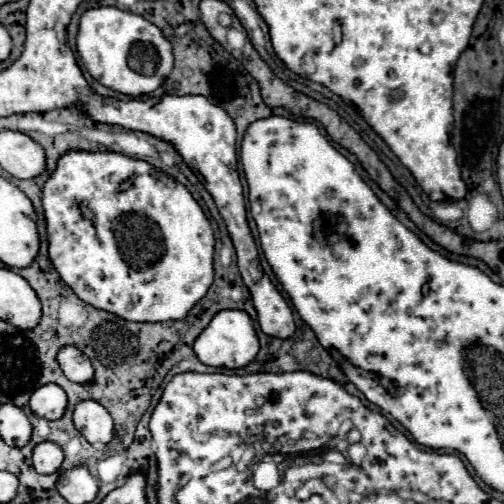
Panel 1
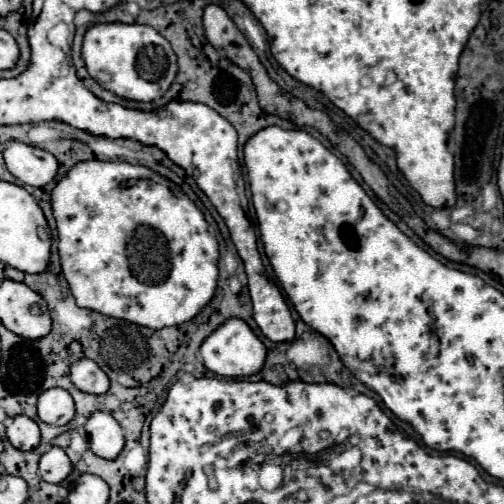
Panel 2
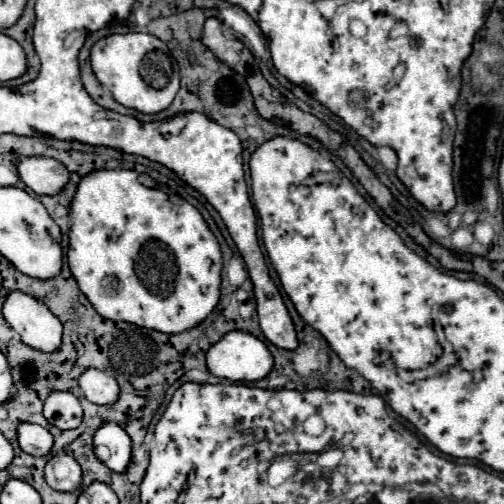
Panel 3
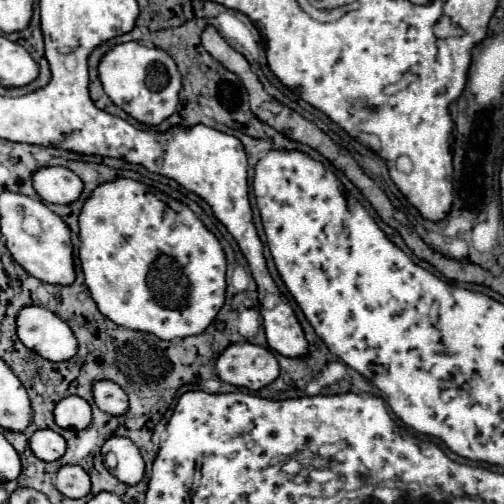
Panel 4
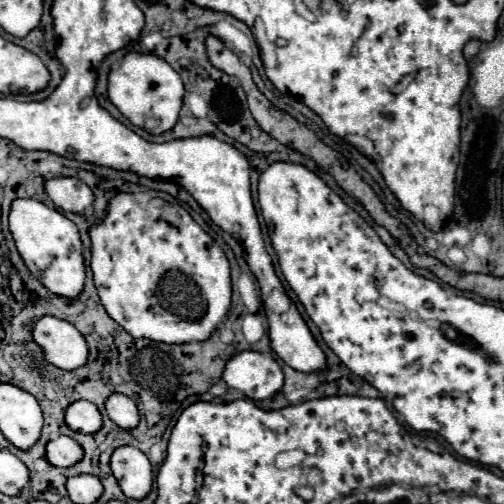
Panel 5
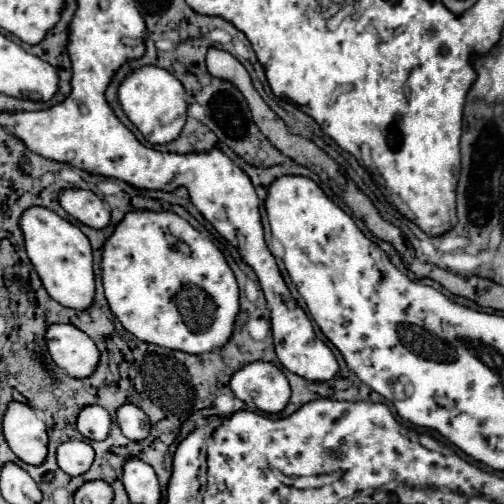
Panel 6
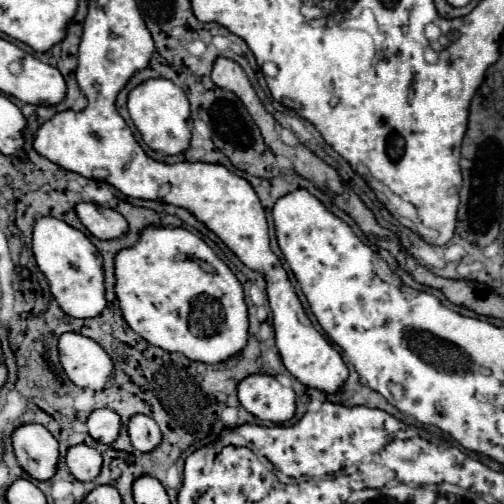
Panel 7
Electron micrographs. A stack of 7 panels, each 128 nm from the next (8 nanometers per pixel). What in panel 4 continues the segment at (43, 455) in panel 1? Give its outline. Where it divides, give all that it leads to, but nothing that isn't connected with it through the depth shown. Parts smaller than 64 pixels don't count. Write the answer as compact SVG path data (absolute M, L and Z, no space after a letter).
M64 466L56 474L56 488L68 498L84 498L90 486L90 476L80 466Z

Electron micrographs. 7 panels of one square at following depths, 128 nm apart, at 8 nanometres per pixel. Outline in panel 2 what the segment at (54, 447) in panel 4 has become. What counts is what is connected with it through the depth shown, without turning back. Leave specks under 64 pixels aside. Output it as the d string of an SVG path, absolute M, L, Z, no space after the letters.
M16 416L12 426L8 426L8 440L18 450L34 450L40 444L40 428L28 416Z

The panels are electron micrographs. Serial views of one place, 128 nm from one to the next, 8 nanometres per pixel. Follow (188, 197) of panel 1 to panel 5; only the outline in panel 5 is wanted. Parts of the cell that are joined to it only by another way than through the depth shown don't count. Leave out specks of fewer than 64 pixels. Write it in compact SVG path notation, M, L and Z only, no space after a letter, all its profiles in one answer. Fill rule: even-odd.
M116 194L112 200L110 200L110 206L108 206L108 214L106 218L100 222L100 224L94 224L92 230L90 230L90 238L92 238L92 272L94 272L94 284L98 288L98 296L106 308L106 312L110 314L110 318L114 322L118 322L132 338L148 338L148 340L154 340L154 342L164 342L164 344L188 344L188 342L204 342L210 338L210 334L218 328L218 324L224 320L224 316L228 314L230 310L230 304L232 304L232 284L230 284L230 264L224 256L224 252L214 246L214 240L184 212L184 218L180 222L180 226L172 226L168 222L164 222L158 214L154 212L148 212L146 208L140 208L134 200L132 200L132 194ZM152 298L160 298L160 306L152 306Z

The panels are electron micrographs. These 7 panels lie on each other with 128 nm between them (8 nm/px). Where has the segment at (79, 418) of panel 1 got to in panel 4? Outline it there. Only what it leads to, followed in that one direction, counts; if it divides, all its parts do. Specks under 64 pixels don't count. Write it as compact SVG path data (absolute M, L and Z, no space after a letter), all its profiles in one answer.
M112 436L106 440L102 454L104 458L110 454L110 460L112 460L110 472L126 486L136 486L144 478L146 464L140 456L138 446L132 440L122 436Z

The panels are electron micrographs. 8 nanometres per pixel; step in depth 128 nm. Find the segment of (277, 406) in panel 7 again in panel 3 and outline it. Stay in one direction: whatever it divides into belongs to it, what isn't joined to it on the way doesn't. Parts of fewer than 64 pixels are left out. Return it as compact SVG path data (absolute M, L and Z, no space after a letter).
M228 332L220 344L208 350L206 362L214 376L232 382L258 382L274 366L266 344L248 332Z

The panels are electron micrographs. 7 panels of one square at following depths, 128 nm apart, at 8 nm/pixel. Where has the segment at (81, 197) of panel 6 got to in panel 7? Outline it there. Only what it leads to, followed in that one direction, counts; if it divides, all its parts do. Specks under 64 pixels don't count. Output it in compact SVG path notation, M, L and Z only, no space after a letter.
M78 204L76 214L88 232L98 240L116 240L128 232L128 222L122 214L96 204Z

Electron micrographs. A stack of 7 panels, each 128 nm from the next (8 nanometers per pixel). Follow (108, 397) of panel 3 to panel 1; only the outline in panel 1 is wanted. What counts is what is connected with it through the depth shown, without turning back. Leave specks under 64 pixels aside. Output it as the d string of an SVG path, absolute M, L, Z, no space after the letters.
M74 346L62 348L58 352L58 364L60 364L62 372L66 374L66 378L76 384L88 384L94 380L94 368L92 368L88 356L84 362L84 354Z

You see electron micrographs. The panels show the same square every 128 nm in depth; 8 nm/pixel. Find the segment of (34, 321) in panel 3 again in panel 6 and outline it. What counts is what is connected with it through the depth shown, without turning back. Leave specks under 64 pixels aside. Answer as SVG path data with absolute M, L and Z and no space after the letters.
M54 324L46 332L52 360L72 378L90 378L100 360L100 350L88 334L70 324Z

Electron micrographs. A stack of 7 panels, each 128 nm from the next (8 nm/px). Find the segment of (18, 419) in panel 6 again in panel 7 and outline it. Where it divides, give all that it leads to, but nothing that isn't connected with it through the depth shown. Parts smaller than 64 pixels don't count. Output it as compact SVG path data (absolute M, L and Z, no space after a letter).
M26 424L12 434L18 464L34 480L50 480L58 468L58 440L40 424Z

